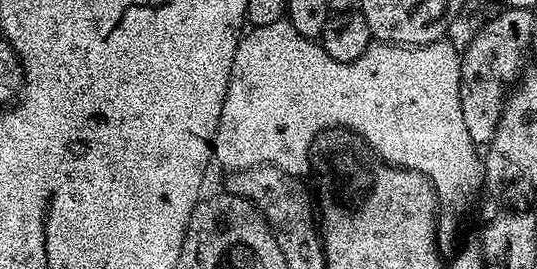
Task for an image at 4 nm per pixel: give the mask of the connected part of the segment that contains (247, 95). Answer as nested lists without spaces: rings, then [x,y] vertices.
[[[282,20],[275,24],[254,26],[248,32],[250,34],[247,35],[248,33],[246,33],[238,41],[235,48],[235,56],[231,64],[231,76],[227,84],[227,96],[223,100],[223,112],[219,116],[219,124],[213,137],[213,158],[216,165],[218,162],[225,169],[225,172],[246,170],[252,166],[277,166],[287,176],[297,176],[300,175],[301,169],[303,171],[306,169],[309,148],[313,145],[313,139],[321,131],[334,128],[352,130],[360,138],[365,139],[365,145],[373,151],[380,161],[394,168],[400,168],[402,171],[416,172],[422,179],[427,180],[432,193],[436,197],[437,194],[441,197],[441,206],[439,202],[440,214],[435,222],[437,229],[435,234],[436,241],[438,243],[440,241],[451,241],[453,233],[457,230],[457,218],[453,213],[464,208],[465,197],[468,194],[476,195],[483,182],[483,158],[479,153],[478,147],[474,146],[471,135],[467,132],[467,123],[463,120],[463,108],[459,104],[459,80],[461,79],[461,54],[459,50],[456,50],[449,43],[449,40],[432,42],[426,46],[394,46],[392,42],[374,41],[367,48],[367,52],[363,52],[363,56],[359,56],[359,60],[340,62],[331,56],[327,56],[327,52],[322,48],[320,41],[299,36],[299,32],[295,32],[295,28],[287,20]]]

